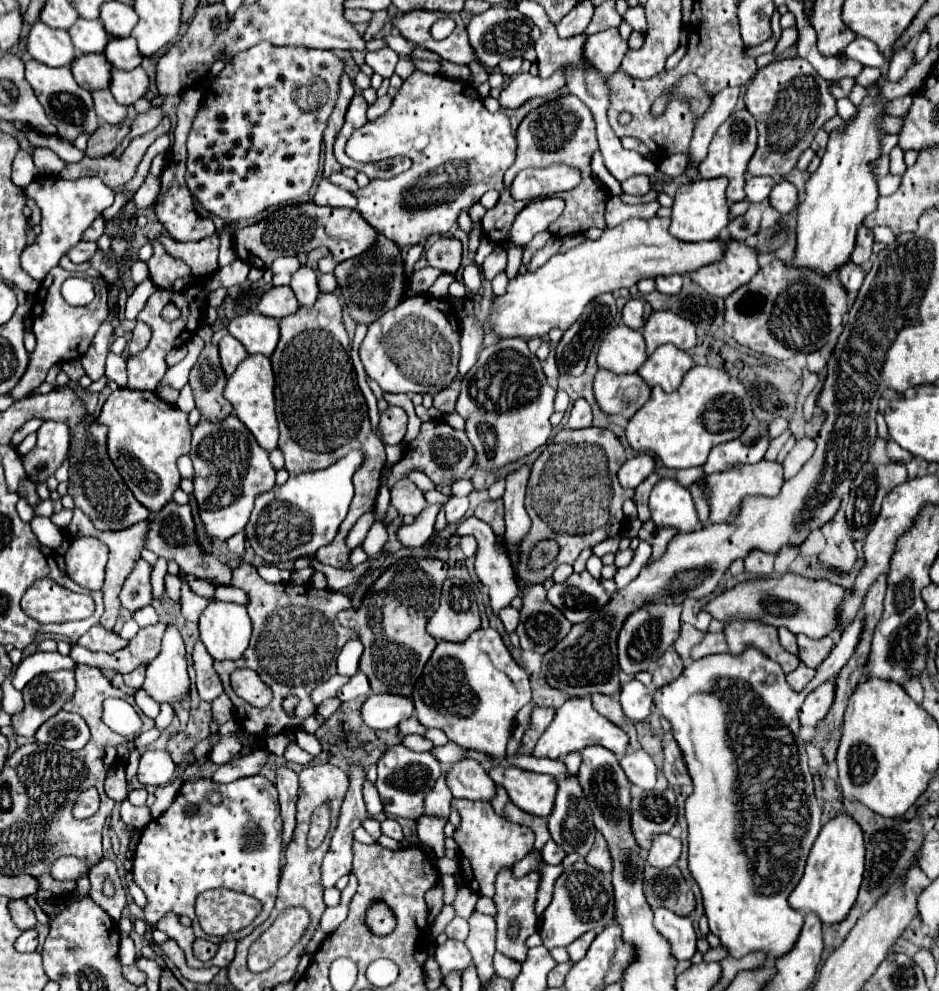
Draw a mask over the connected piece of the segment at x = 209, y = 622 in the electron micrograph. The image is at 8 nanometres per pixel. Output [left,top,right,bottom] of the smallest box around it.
[199,599,251,659]

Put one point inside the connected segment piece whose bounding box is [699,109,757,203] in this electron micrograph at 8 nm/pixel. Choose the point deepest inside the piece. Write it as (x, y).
(735, 141)

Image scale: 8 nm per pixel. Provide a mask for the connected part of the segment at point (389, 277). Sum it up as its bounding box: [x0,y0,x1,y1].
[335,235,407,323]

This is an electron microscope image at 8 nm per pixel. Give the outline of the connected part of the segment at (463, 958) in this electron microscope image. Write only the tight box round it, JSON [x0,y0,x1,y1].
[435,939,471,975]

